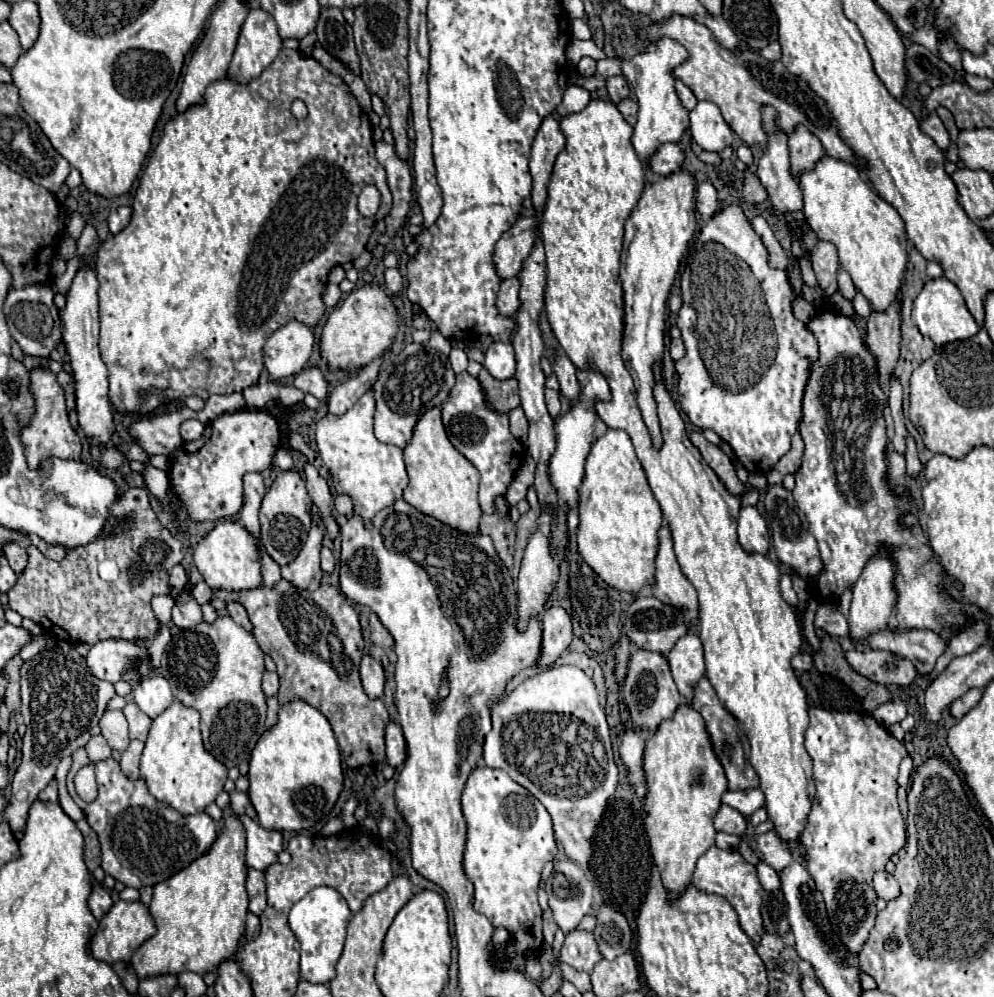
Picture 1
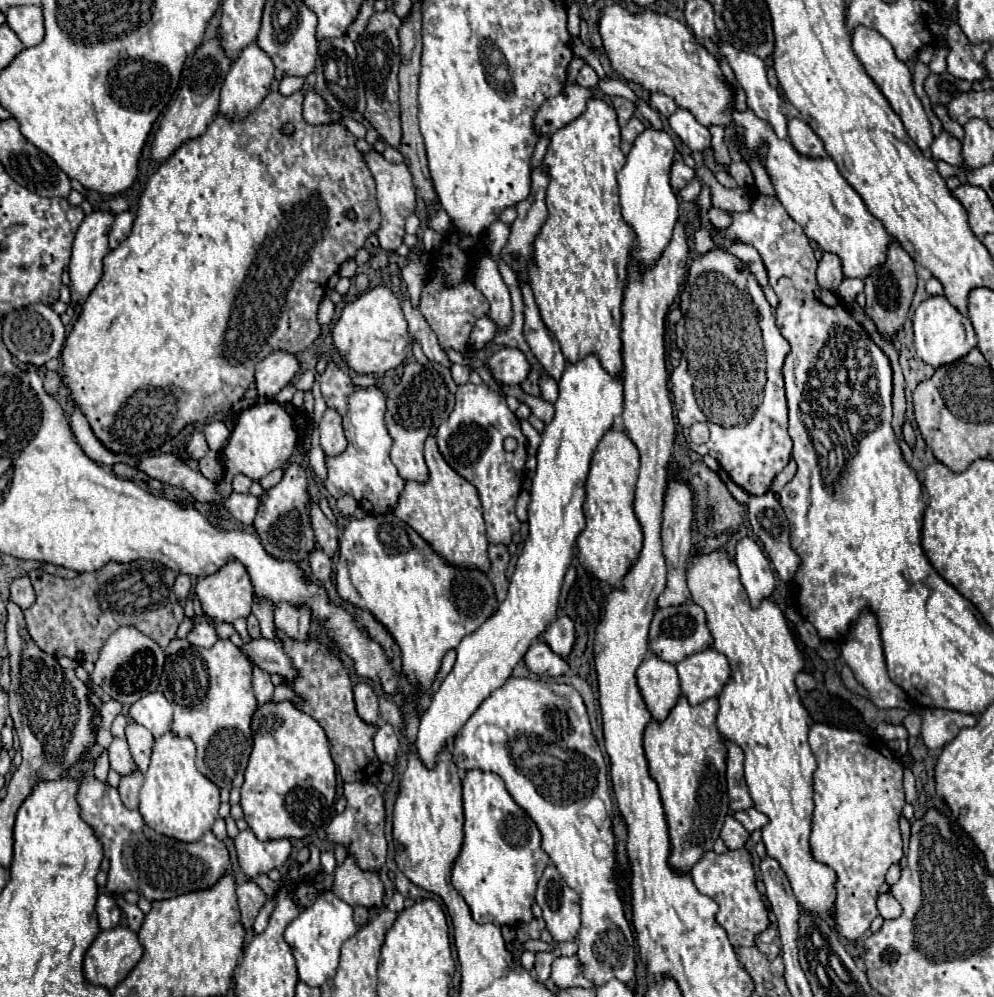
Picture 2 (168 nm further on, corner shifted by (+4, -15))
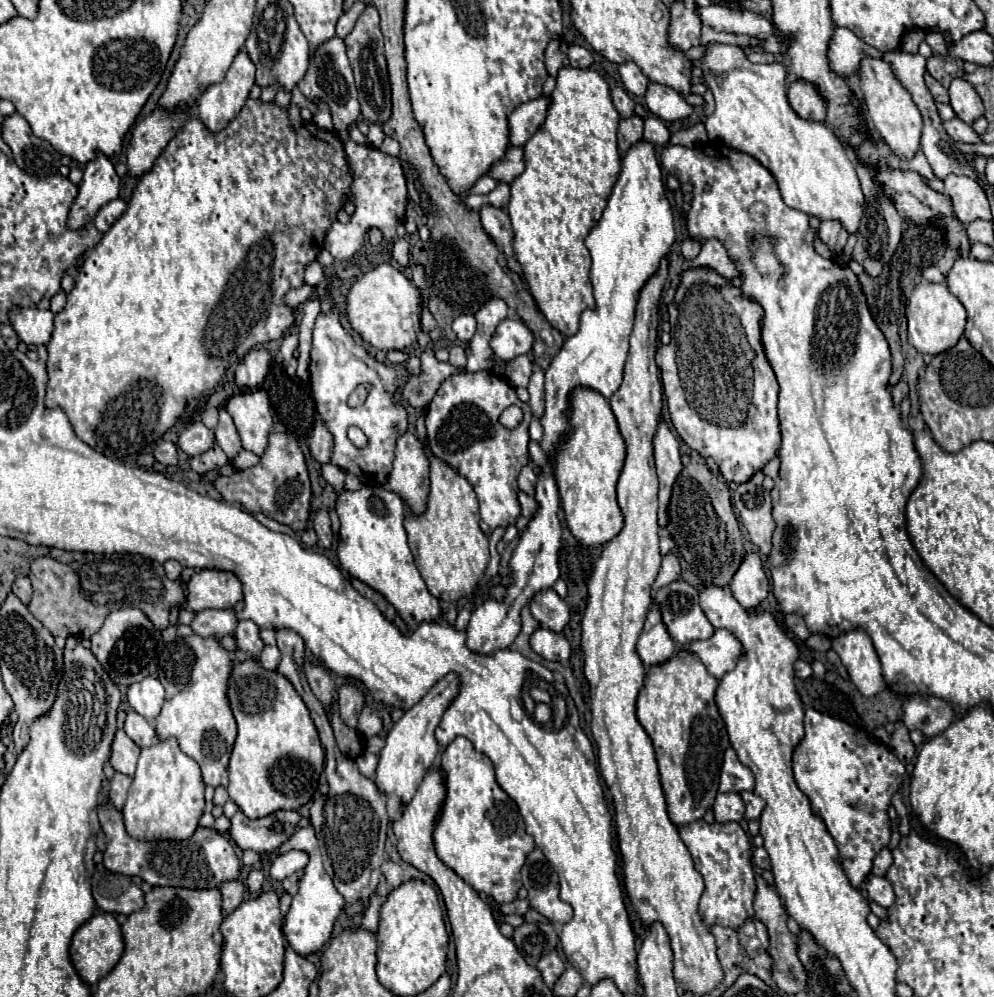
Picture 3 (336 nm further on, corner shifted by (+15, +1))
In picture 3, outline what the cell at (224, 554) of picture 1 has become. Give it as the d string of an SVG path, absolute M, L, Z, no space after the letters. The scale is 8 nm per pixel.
M198 570L188 582L186 606L192 612L208 608L234 608L242 598L242 584L232 572Z

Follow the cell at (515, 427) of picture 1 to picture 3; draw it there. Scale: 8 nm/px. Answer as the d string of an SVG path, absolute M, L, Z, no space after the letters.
M518 356L514 358L512 362L506 362L506 380L508 384L512 384L512 388L526 388L528 386L528 378L532 374L534 366L532 366L532 360L530 356Z

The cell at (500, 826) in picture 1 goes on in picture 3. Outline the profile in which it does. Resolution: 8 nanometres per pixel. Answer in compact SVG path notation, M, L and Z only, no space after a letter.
M458 736L442 754L440 768L446 774L446 800L442 804L442 812L434 830L434 846L438 858L452 868L474 892L494 898L496 902L512 902L518 896L518 890L522 888L520 882L520 870L524 866L526 856L534 850L532 836L524 830L524 820L518 812L516 802L498 786L492 762L488 756L478 754L472 744Z

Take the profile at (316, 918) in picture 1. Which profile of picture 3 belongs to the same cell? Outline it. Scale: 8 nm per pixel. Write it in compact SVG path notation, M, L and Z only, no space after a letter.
M306 826L306 828L300 828L286 844L280 846L280 850L272 852L272 854L264 854L262 860L268 862L268 858L276 858L278 854L284 854L288 850L306 850L310 854L310 862L308 866L304 868L306 874L304 878L300 880L300 890L298 894L292 898L292 904L290 904L290 910L284 918L284 926L282 926L282 932L284 932L284 938L286 942L290 944L290 948L300 954L300 956L310 956L314 952L318 952L328 940L330 940L330 934L332 934L332 928L338 920L338 916L342 914L344 910L344 896L340 896L340 892L336 892L334 884L332 884L332 878L326 874L324 866L322 866L322 856L320 856L320 850L318 850L318 842L316 842L316 836L314 836L314 828L312 826Z

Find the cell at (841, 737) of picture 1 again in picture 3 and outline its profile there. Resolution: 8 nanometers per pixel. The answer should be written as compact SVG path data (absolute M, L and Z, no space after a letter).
M808 708L804 712L804 728L806 728L806 736L794 750L796 784L810 798L812 812L824 820L828 832L832 834L836 842L838 852L842 854L840 858L842 858L844 874L850 880L850 884L858 888L870 874L874 856L890 842L892 824L888 816L888 806L890 806L892 794L902 784L904 764L898 760L898 768L896 768L896 756L888 750L888 746L872 740L864 730L856 730L854 726L846 724L844 720L820 714L814 708Z

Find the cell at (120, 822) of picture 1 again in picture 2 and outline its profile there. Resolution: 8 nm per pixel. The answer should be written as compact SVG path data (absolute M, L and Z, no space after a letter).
M87 774L83 778L77 800L81 804L83 820L87 820L87 824L95 828L99 840L103 842L105 856L117 860L119 854L125 870L137 882L137 892L151 902L213 888L231 866L227 846L217 840L213 832L207 832L199 842L193 844L185 844L151 832L151 828L143 824L139 810L125 808L117 788L99 782L93 774Z

